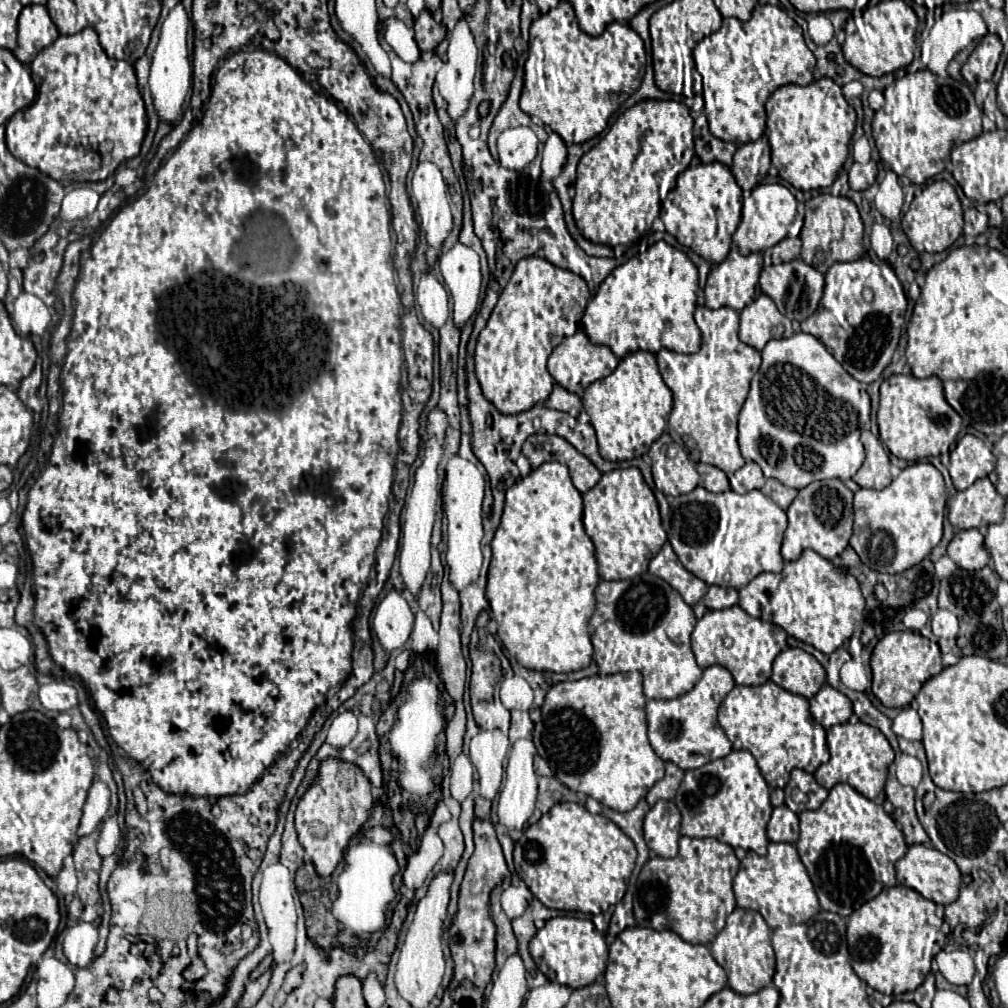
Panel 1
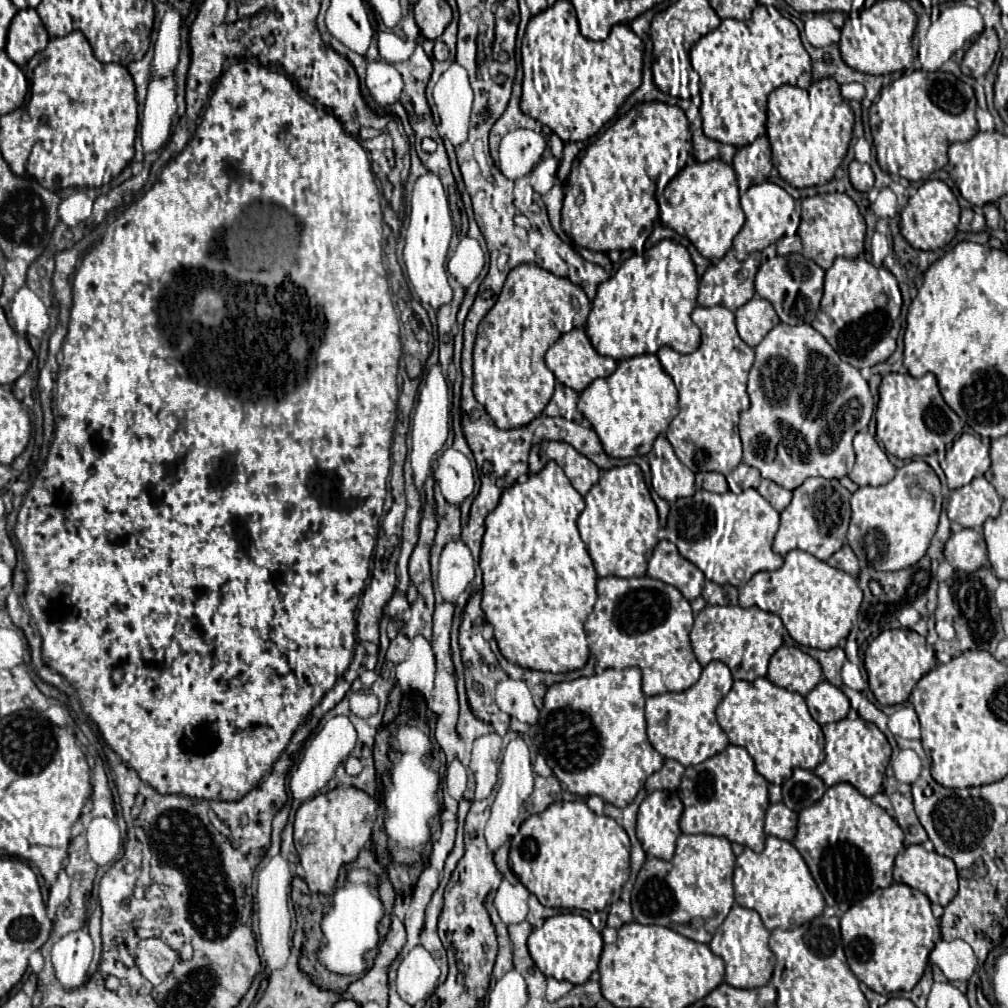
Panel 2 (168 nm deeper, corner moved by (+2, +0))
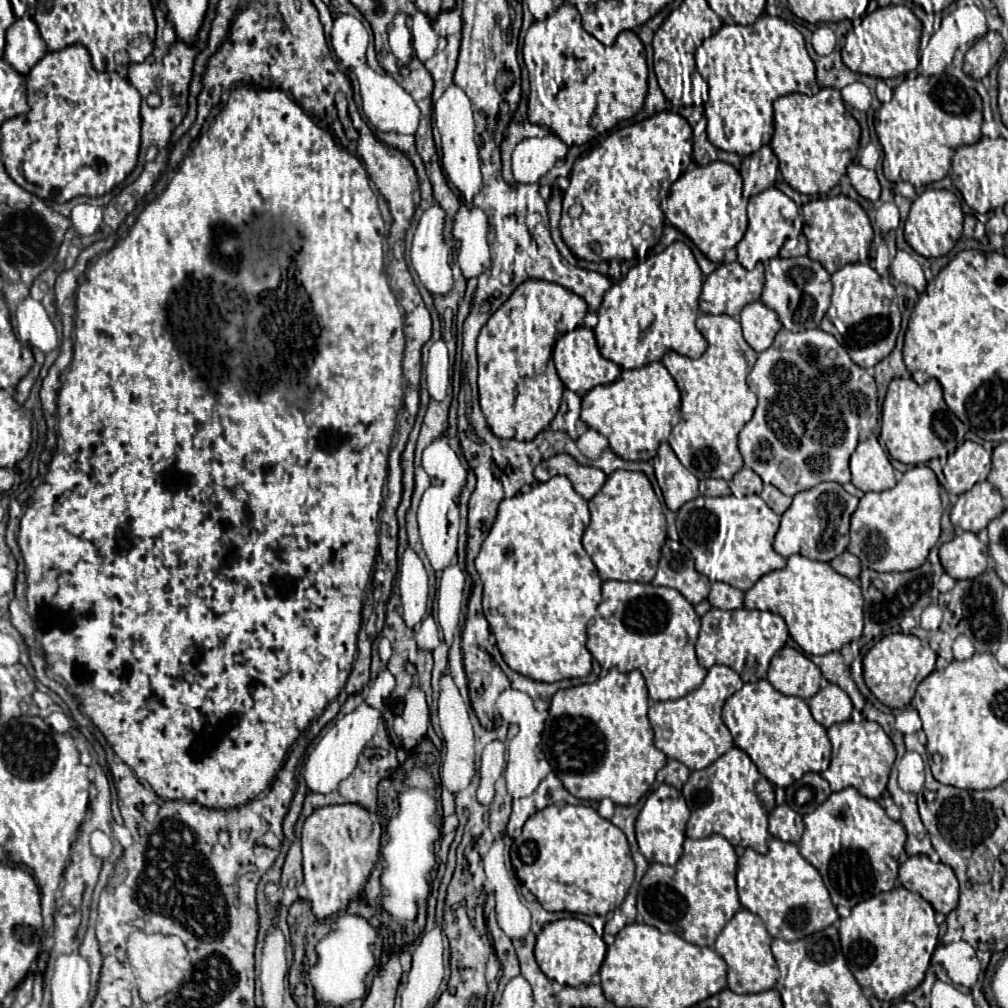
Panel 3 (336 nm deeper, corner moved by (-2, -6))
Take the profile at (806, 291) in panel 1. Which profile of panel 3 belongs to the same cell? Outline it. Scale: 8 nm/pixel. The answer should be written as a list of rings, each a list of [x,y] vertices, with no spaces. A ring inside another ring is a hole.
[[[800,256],[800,258],[772,258],[766,268],[766,282],[762,290],[762,302],[772,308],[786,330],[798,332],[806,328],[818,328],[826,310],[830,308],[832,282],[830,274],[820,262]]]

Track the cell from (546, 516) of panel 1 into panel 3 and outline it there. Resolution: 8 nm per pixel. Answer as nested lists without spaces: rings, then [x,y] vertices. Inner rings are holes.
[[[554,476],[550,478],[548,482],[538,482],[532,486],[530,492],[526,494],[516,494],[514,498],[504,498],[502,504],[498,506],[498,516],[496,516],[496,522],[490,530],[490,534],[486,536],[484,544],[482,544],[482,550],[476,558],[476,570],[480,574],[480,580],[484,584],[484,616],[486,620],[490,622],[490,628],[496,636],[496,646],[498,650],[502,652],[502,658],[504,662],[532,678],[532,680],[540,680],[540,682],[558,682],[558,680],[564,680],[564,678],[582,678],[582,676],[588,676],[590,670],[592,670],[592,654],[588,652],[586,648],[586,626],[588,622],[596,616],[596,610],[598,610],[598,604],[602,600],[602,594],[600,594],[600,586],[602,586],[602,580],[598,576],[598,570],[594,566],[594,562],[590,560],[590,556],[586,554],[584,546],[582,546],[582,534],[584,534],[584,528],[588,526],[590,522],[590,512],[588,512],[588,502],[578,496],[570,484],[570,480],[566,476]]]

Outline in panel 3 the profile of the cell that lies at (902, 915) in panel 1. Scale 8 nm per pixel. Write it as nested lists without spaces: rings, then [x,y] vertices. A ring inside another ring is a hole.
[[[900,886],[856,904],[852,908],[852,914],[840,920],[840,942],[842,942],[842,952],[846,956],[848,968],[852,970],[858,984],[862,988],[868,988],[880,1000],[898,1000],[910,994],[912,990],[916,990],[926,976],[932,952],[938,946],[936,912],[932,904],[926,902],[920,894]]]

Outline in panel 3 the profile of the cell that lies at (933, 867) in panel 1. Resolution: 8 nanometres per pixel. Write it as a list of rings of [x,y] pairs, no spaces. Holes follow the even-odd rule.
[[[910,856],[898,874],[898,882],[918,892],[940,914],[948,914],[958,906],[958,880],[950,866],[932,862],[928,856]]]

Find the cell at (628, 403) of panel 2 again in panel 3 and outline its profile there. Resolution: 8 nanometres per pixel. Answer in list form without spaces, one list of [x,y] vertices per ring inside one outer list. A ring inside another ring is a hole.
[[[650,362],[638,370],[622,370],[616,382],[596,386],[582,398],[582,420],[590,428],[606,436],[612,452],[622,460],[652,460],[658,452],[660,442],[668,440],[670,430],[680,422],[680,418],[680,392],[662,362]]]

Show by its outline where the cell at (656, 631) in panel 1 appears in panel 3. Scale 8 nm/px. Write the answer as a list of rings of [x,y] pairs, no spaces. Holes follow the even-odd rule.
[[[616,580],[604,582],[602,588],[602,604],[598,606],[598,616],[588,624],[586,642],[598,664],[604,670],[640,670],[652,700],[676,700],[700,688],[708,670],[698,664],[694,652],[700,630],[694,606],[674,588]]]

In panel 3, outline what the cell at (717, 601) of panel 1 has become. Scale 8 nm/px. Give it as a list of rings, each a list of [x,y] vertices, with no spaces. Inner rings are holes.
[[[714,582],[712,588],[710,588],[708,602],[714,608],[720,608],[720,610],[738,610],[744,604],[744,592],[734,588],[734,586],[730,586],[730,584]]]

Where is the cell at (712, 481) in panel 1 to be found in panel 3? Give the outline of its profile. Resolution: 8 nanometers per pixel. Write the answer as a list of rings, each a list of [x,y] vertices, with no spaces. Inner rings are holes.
[[[701,480],[699,491],[702,496],[728,496],[728,494],[732,494],[726,480]]]

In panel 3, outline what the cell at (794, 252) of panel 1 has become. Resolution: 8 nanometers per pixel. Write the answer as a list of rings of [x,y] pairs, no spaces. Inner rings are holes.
[[[801,234],[797,239],[787,240],[779,251],[782,258],[791,258],[807,255],[808,240]]]

